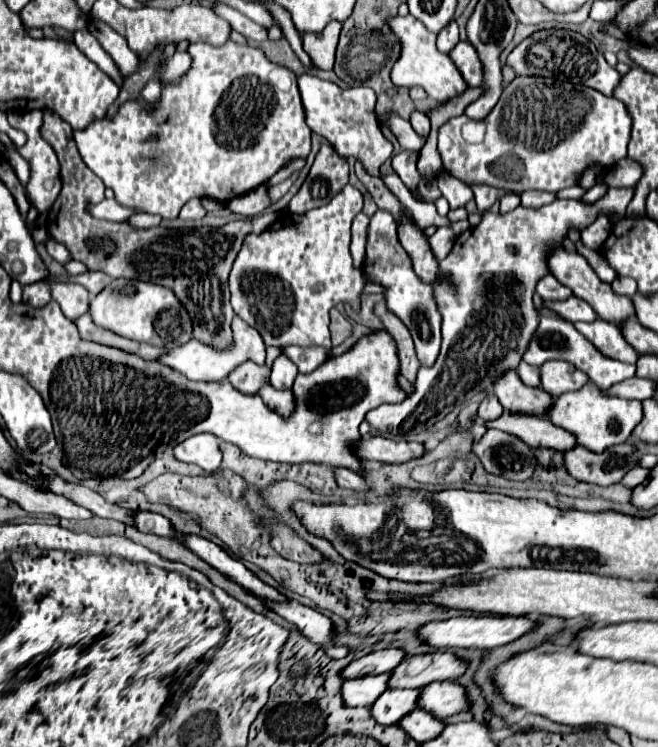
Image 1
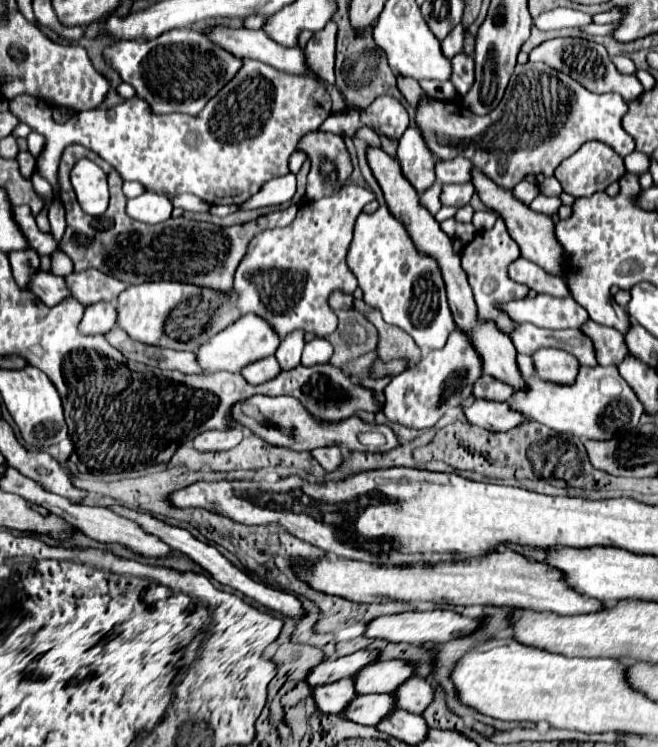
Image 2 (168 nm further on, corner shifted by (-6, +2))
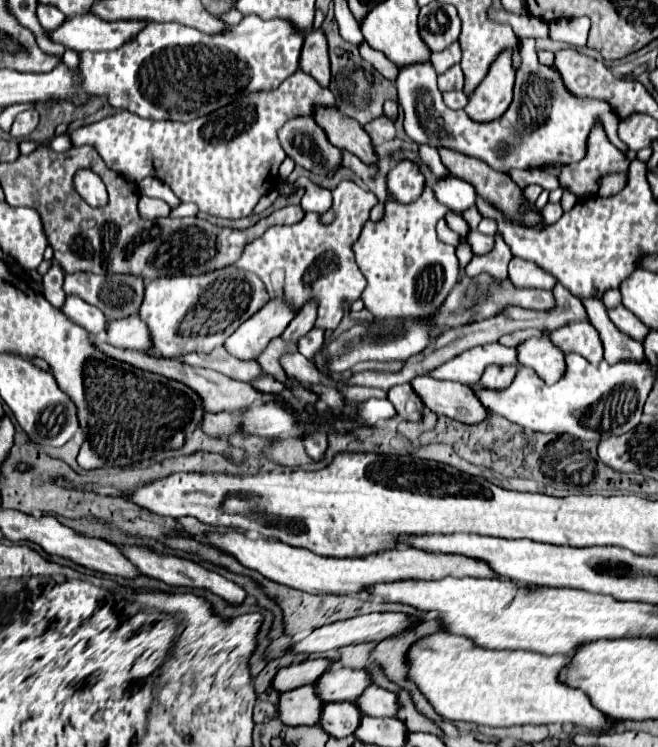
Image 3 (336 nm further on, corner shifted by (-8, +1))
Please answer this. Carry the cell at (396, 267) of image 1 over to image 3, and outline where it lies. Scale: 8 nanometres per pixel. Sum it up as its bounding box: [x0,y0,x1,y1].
[352,188,458,318]

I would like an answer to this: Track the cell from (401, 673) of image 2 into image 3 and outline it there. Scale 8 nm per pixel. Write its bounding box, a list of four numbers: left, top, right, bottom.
[318,668,372,702]

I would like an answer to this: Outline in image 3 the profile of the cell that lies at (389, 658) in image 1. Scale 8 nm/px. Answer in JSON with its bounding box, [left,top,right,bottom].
[272,658,332,692]

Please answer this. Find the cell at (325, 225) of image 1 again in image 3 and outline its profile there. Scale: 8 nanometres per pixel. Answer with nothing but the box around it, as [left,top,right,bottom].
[236,180,378,330]

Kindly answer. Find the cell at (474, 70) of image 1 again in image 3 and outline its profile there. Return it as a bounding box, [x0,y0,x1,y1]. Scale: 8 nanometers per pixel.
[438,64,464,90]

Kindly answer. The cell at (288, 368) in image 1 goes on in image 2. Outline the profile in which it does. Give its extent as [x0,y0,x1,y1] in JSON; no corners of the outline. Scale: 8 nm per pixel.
[276,331,304,369]

